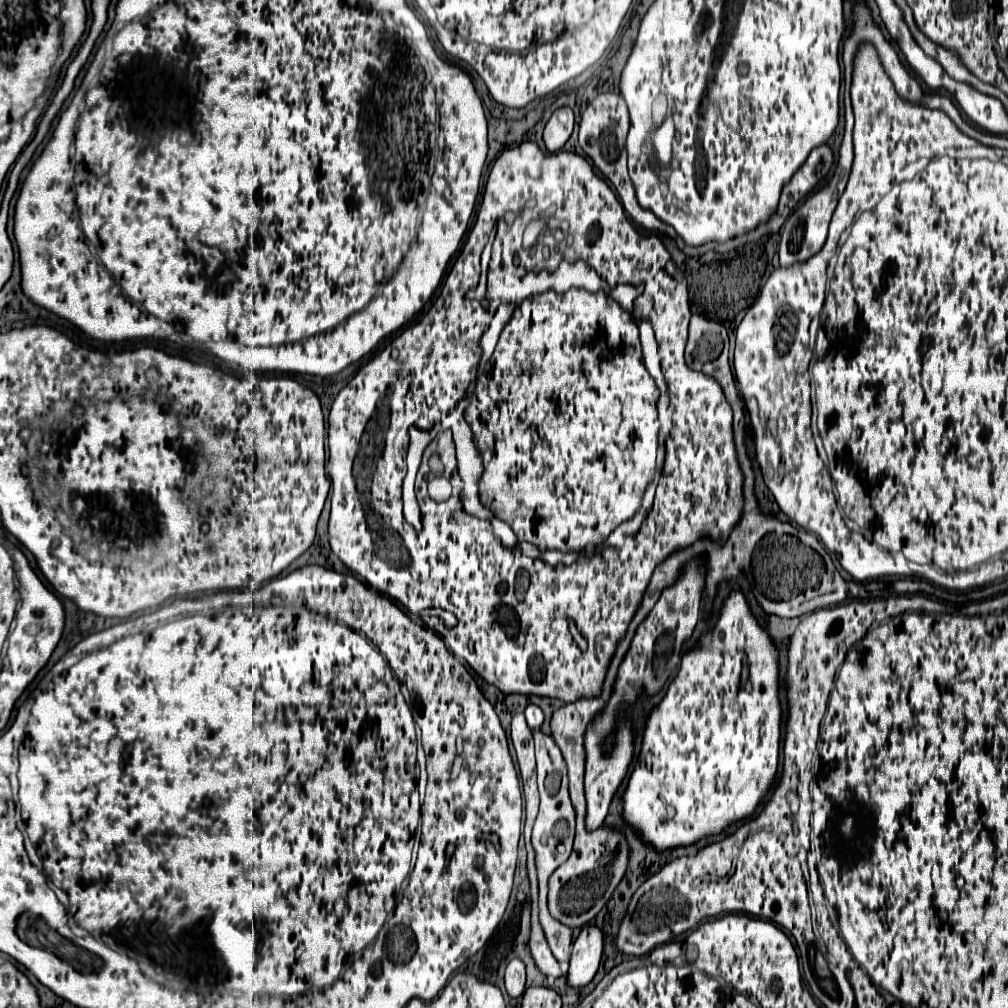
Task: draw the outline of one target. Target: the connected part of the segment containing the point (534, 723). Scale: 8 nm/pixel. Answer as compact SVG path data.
M528 704L528 706L526 706L524 716L526 716L526 722L528 722L528 726L530 726L532 730L540 728L542 722L544 722L544 714L542 714L542 710L540 710L538 706L534 706L534 704Z

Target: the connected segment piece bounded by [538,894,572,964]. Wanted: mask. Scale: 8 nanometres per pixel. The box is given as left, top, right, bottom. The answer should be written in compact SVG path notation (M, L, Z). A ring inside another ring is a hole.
M540 894L538 898L538 908L540 908L540 926L544 930L544 936L546 936L546 942L552 950L552 954L556 956L556 960L560 964L566 964L568 962L568 956L570 956L570 948L572 948L572 932L570 928L566 928L564 924L560 924L558 920L554 920L550 914L548 914L548 908L546 908L546 898Z

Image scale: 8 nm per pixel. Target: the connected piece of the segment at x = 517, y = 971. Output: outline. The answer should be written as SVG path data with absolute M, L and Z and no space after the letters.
M514 958L508 968L506 968L506 976L504 976L504 984L506 984L506 992L510 998L518 998L524 992L524 982L526 982L526 970L524 970L524 962Z

